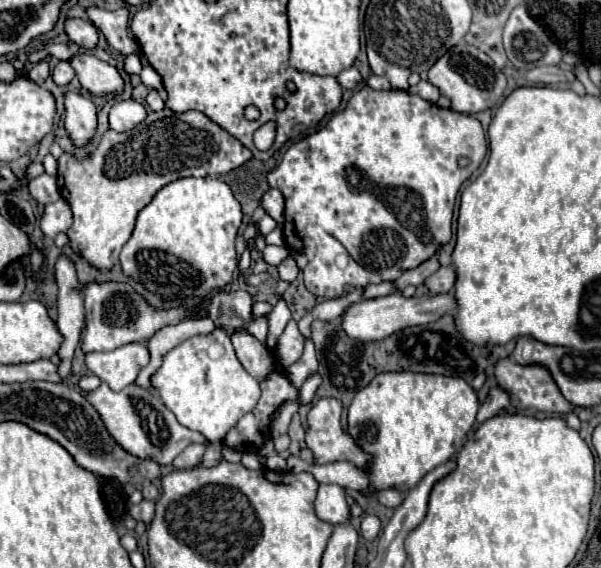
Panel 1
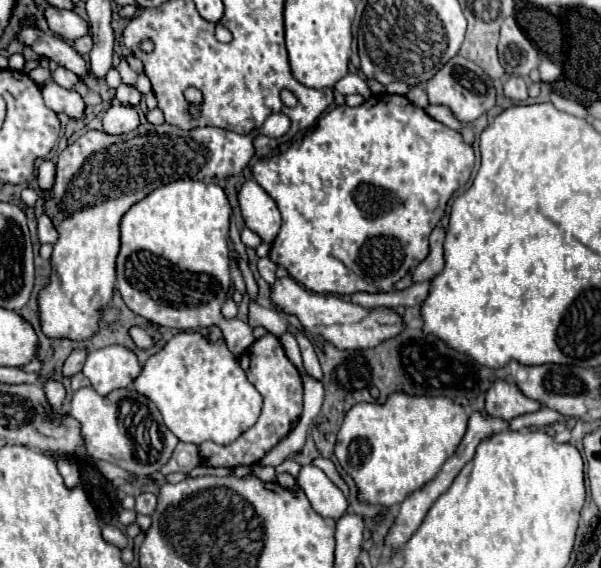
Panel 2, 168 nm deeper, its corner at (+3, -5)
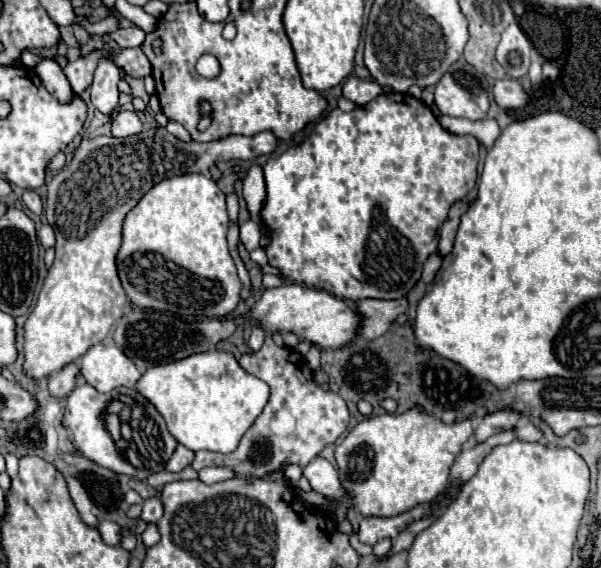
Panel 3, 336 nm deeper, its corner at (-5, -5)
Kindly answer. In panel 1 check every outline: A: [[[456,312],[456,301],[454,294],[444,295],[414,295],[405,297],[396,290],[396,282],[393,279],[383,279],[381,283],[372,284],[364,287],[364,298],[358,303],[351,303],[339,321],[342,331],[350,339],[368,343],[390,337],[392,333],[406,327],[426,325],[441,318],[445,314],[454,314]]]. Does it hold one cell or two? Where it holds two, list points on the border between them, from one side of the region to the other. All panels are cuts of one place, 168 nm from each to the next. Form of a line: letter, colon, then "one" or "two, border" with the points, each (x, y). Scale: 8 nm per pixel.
A: two, border (396, 291), (378, 297), (363, 298)

